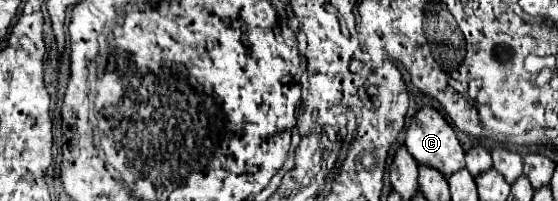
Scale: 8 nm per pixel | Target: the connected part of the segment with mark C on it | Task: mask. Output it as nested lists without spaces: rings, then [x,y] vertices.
[[[422,108],[414,116],[414,120],[406,132],[406,148],[418,166],[432,166],[434,170],[440,170],[440,174],[444,174],[444,178],[450,178],[456,170],[462,170],[462,166],[464,166],[464,150],[456,138],[454,128],[434,108]]]

